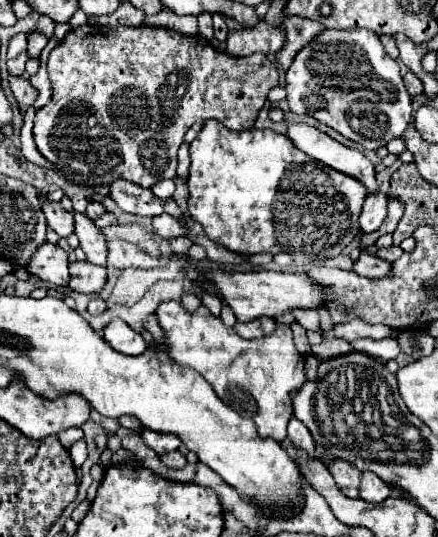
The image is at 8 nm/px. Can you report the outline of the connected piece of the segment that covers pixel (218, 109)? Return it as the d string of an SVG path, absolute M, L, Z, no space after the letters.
M80 26L80 28L74 28L72 32L66 34L66 38L50 52L50 58L48 58L48 74L50 74L50 82L52 82L52 90L54 90L54 96L52 96L52 102L46 104L44 108L36 110L36 118L34 118L34 140L36 140L36 146L38 146L38 152L50 160L52 164L56 164L64 178L78 184L78 186L98 186L98 184L104 184L108 186L110 182L114 180L128 180L128 182L134 182L142 188L152 188L156 182L160 180L168 180L168 178L176 178L176 156L178 156L178 148L180 144L184 142L184 134L188 132L188 128L198 122L198 120L218 120L222 124L226 124L228 128L232 130L248 130L254 126L254 120L258 116L258 112L262 110L266 98L268 98L268 92L278 84L280 76L278 76L278 68L276 64L272 64L264 54L250 54L250 56L242 56L242 58L236 58L236 56L230 56L228 52L220 52L216 50L204 36L200 34L194 34L190 38L186 36L180 36L176 32L170 32L166 28L130 28L130 26L120 26L118 30L112 30L112 28L104 28L104 26Z

